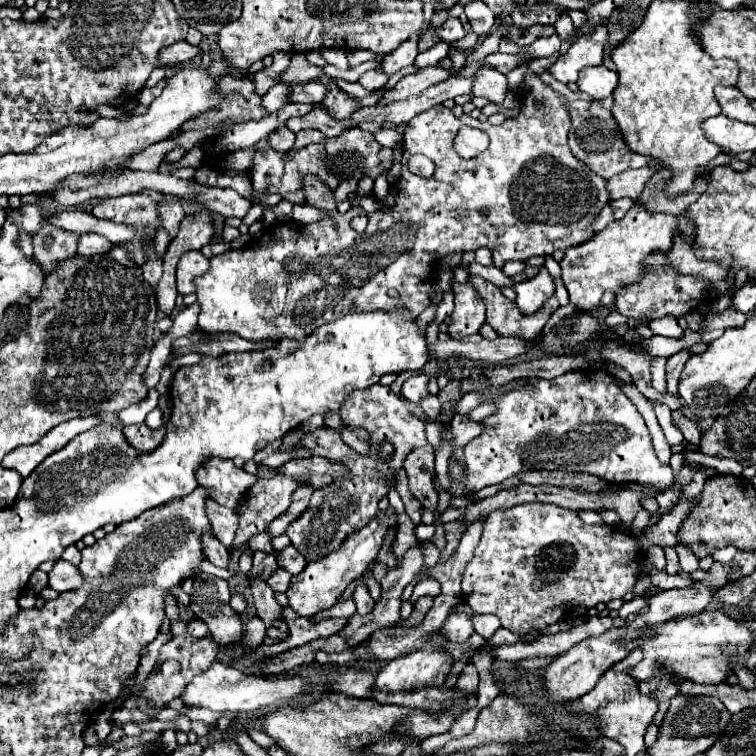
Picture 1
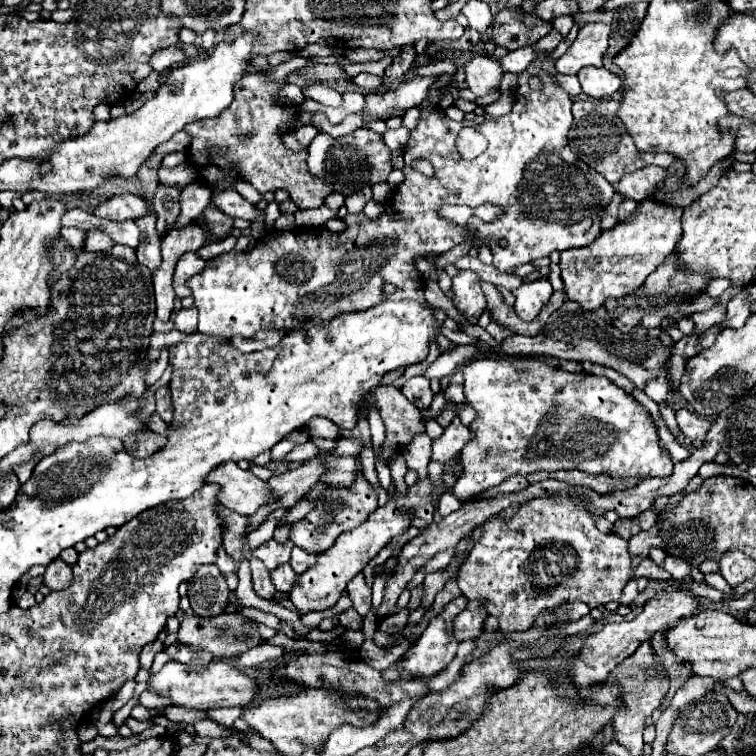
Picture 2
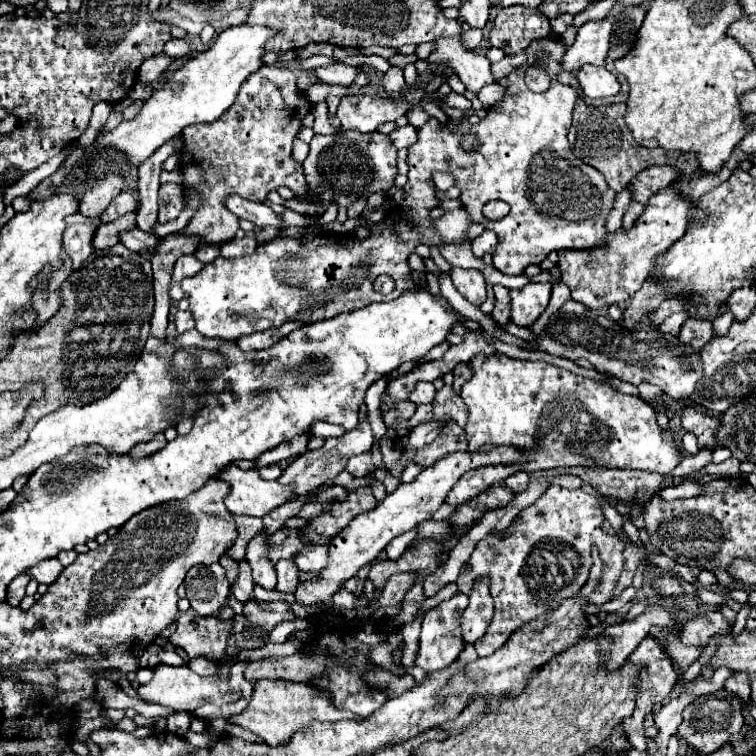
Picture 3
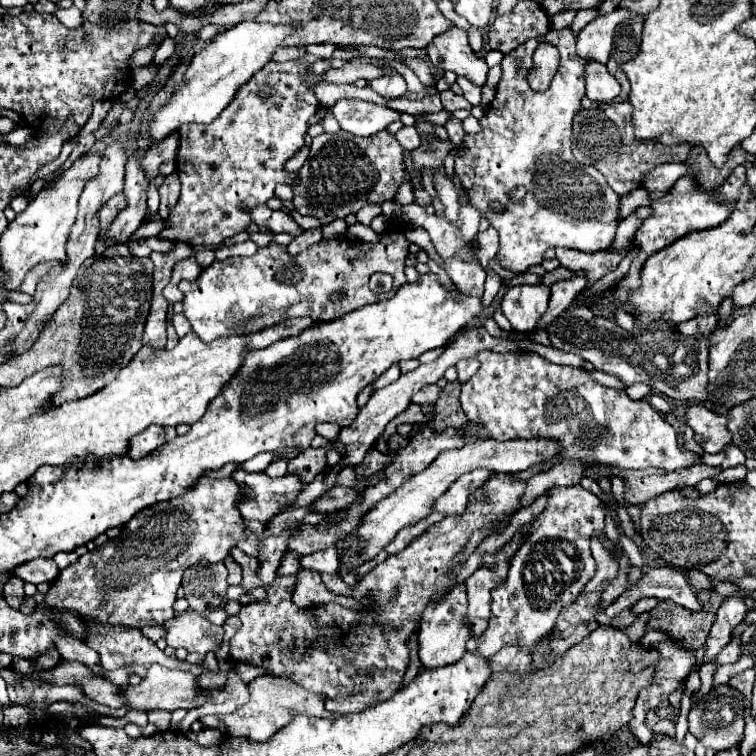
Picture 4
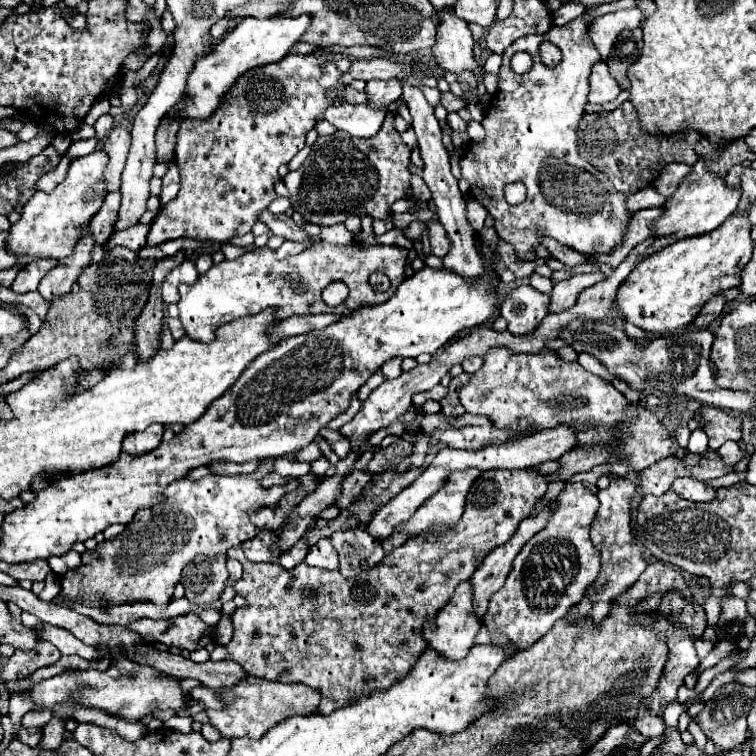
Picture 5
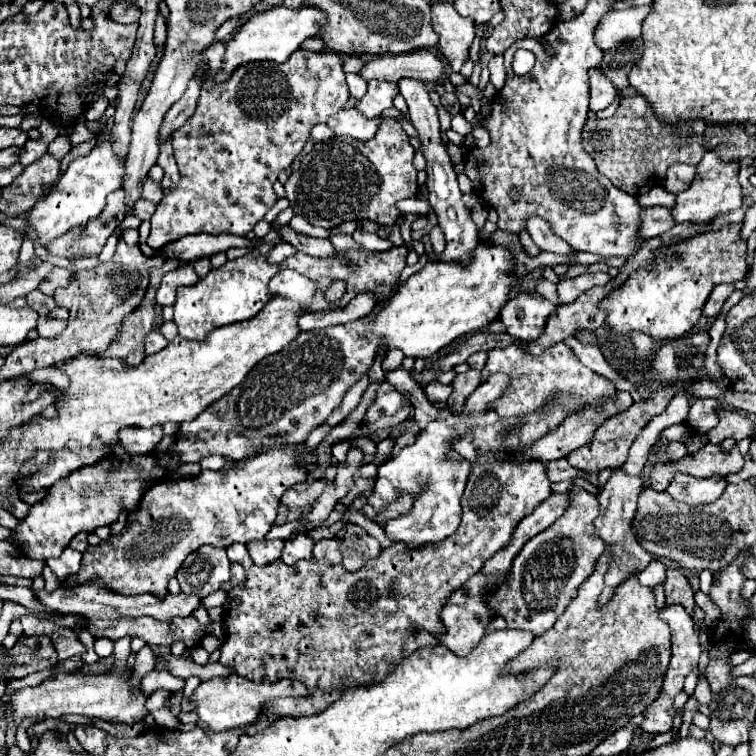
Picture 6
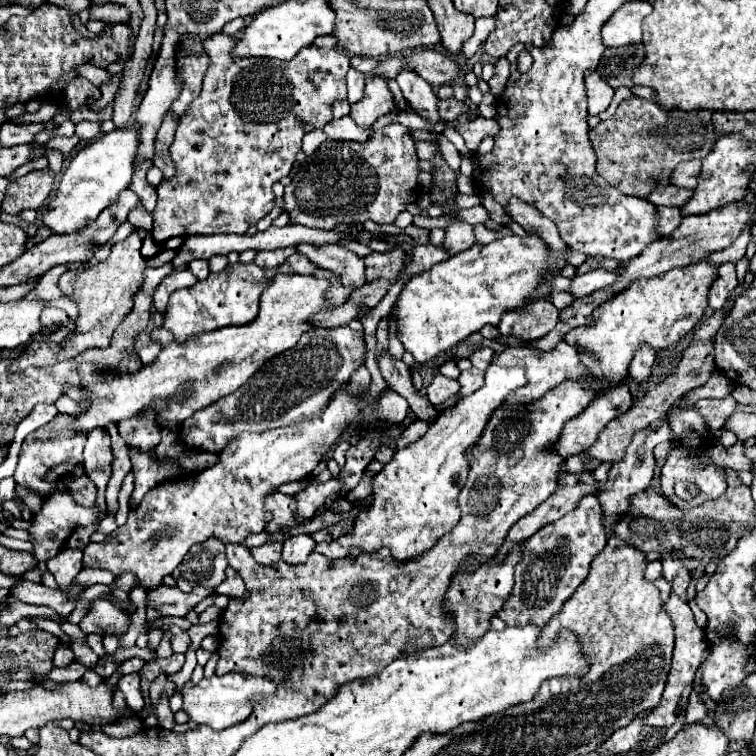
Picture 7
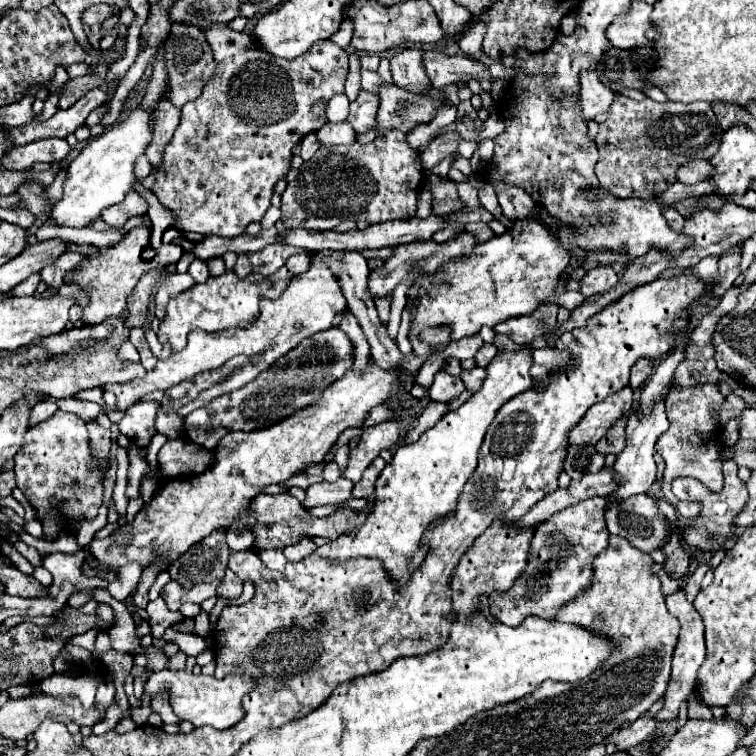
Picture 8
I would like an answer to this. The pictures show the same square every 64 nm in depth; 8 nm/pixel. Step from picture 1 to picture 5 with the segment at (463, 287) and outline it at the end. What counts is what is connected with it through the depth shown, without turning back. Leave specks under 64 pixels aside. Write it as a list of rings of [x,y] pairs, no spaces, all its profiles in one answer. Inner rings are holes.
[[[404,82],[404,102],[406,106],[410,108],[410,114],[414,118],[412,122],[412,128],[418,136],[418,148],[420,148],[420,156],[424,160],[424,182],[428,184],[430,192],[432,192],[432,202],[436,204],[436,210],[438,210],[438,220],[444,224],[450,240],[452,240],[452,248],[450,252],[444,256],[444,266],[462,276],[464,280],[478,280],[482,274],[484,274],[484,266],[482,266],[482,258],[478,254],[478,248],[476,248],[476,232],[470,228],[468,220],[466,220],[466,202],[462,198],[462,192],[458,190],[458,180],[452,176],[450,172],[450,162],[448,162],[448,152],[442,144],[442,130],[440,130],[440,124],[434,116],[434,108],[426,102],[424,94],[420,92],[418,86],[414,86],[412,82]]]

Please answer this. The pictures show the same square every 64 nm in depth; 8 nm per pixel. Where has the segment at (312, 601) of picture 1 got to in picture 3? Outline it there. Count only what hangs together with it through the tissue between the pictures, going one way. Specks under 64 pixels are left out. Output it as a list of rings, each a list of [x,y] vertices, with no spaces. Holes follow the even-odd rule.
[[[488,446],[488,448],[482,448],[480,452],[474,452],[474,454],[454,452],[454,454],[446,456],[446,458],[442,458],[442,460],[438,460],[434,466],[424,468],[412,484],[400,484],[400,486],[396,488],[396,492],[388,494],[386,500],[376,506],[376,510],[370,510],[368,514],[360,514],[360,518],[354,518],[354,520],[352,520],[352,526],[348,526],[348,530],[342,530],[342,532],[330,542],[326,568],[322,568],[322,572],[318,574],[316,580],[304,580],[304,582],[298,584],[298,588],[296,588],[296,592],[294,592],[296,602],[302,604],[302,606],[314,606],[314,604],[326,604],[326,602],[330,602],[332,596],[340,590],[340,586],[344,586],[344,582],[346,582],[348,578],[352,578],[362,566],[370,564],[370,562],[390,544],[392,538],[396,538],[396,536],[400,536],[400,534],[412,530],[412,528],[414,528],[418,522],[422,522],[422,520],[430,520],[432,514],[440,508],[440,504],[444,502],[444,498],[448,496],[448,492],[452,490],[452,486],[458,482],[458,478],[460,478],[464,472],[468,472],[468,470],[472,470],[472,468],[478,468],[478,466],[500,464],[500,462],[514,462],[514,460],[520,458],[520,456],[524,456],[524,454],[520,454],[518,450],[512,450],[512,448],[492,448],[492,446]]]

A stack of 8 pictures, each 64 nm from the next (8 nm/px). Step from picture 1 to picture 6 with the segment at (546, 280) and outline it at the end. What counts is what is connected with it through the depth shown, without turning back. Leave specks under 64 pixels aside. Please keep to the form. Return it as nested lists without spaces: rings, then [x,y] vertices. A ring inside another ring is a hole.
[[[524,290],[510,298],[510,302],[500,312],[500,320],[512,338],[534,340],[540,336],[548,316],[554,310],[556,306],[550,300],[536,292]]]

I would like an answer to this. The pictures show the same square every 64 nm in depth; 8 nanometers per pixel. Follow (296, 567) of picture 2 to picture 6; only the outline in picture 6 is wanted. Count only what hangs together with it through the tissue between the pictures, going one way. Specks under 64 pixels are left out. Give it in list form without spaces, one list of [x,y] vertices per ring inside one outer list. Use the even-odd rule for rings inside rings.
[[[320,540],[314,544],[314,552],[312,558],[316,558],[316,562],[322,562],[326,566],[338,564],[342,560],[340,550],[338,550],[338,540]]]

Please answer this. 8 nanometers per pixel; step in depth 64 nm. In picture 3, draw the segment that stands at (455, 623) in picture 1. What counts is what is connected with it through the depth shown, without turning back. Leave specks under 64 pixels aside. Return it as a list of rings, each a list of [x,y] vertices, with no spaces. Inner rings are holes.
[[[484,578],[476,582],[470,594],[470,604],[460,616],[460,636],[466,642],[476,642],[486,632],[492,620],[492,596],[488,592],[488,582]]]

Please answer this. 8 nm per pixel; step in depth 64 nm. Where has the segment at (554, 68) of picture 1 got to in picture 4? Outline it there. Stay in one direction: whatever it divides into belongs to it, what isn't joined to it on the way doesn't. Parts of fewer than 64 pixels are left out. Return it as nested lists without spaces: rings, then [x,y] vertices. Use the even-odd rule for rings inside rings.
[[[614,10],[608,16],[598,16],[592,22],[588,22],[576,42],[576,56],[584,60],[594,60],[600,64],[608,62],[610,56],[610,44],[612,44],[612,32],[618,24],[622,24],[626,18],[636,16],[632,10]]]

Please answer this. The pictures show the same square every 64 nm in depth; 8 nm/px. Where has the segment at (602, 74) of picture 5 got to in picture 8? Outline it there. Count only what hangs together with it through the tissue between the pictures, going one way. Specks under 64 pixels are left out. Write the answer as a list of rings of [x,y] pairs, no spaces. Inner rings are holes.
[[[582,72],[580,76],[580,106],[584,118],[596,118],[606,112],[614,100],[614,92],[604,86],[596,72]]]

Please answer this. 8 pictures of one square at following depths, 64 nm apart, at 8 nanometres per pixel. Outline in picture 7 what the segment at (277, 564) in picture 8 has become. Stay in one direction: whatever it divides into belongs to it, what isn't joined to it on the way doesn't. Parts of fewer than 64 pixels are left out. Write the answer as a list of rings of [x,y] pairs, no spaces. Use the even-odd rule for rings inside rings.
[[[268,542],[264,546],[250,548],[250,554],[254,556],[254,560],[260,562],[260,564],[266,564],[266,566],[276,564],[280,560],[280,552],[282,552],[282,544],[280,542]]]

